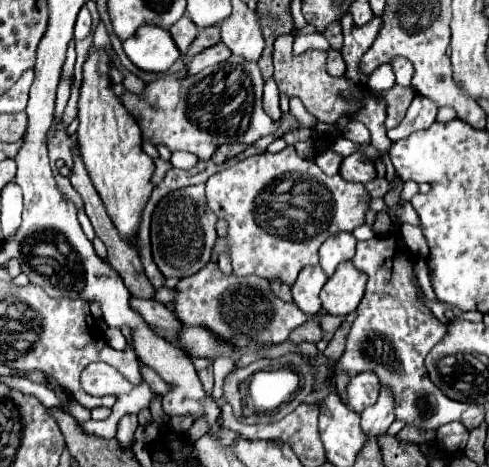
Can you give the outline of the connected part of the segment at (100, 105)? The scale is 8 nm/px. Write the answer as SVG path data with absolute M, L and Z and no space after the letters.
M92 47L90 49L90 55L88 55L88 61L84 63L84 83L82 83L82 93L80 93L80 101L78 101L78 119L80 119L80 127L78 127L78 131L76 131L76 135L78 135L78 149L80 149L80 157L82 157L82 161L84 161L84 165L86 165L86 169L88 169L88 175L90 175L90 181L92 181L92 185L94 185L94 189L98 191L98 195L100 195L100 199L102 199L102 203L104 203L104 207L106 207L106 213L108 213L108 217L114 221L114 227L118 229L118 233L120 233L120 237L126 241L126 243L130 243L130 245L134 245L136 247L136 251L138 251L138 245L136 245L136 233L138 233L138 229L140 229L140 221L142 221L142 211L144 211L144 207L146 207L146 203L148 203L148 199L150 199L150 195L152 195L152 191L154 191L154 183L152 183L152 173L154 173L154 161L142 151L142 133L140 133L140 127L138 127L138 123L136 123L136 119L126 111L126 107L122 105L122 101L110 91L110 85L112 85L112 81L110 81L110 75L108 75L108 67L110 67L110 57L104 53L104 51L100 51L98 47Z

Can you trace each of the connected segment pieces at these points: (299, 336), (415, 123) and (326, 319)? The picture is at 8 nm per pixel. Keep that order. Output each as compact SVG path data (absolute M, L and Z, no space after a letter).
M310 317L310 321L306 321L306 325L300 325L298 329L294 329L288 337L288 341L292 343L304 343L304 341L310 341L310 343L318 343L322 339L322 329L318 325L318 319Z
M416 95L412 105L408 107L408 113L406 117L402 119L402 123L398 127L394 127L392 131L388 131L388 137L392 141L398 141L418 129L426 129L430 127L434 121L436 121L436 103L430 101L428 97L422 97L422 95Z
M319 312L317 316L321 319L323 331L329 333L334 333L345 319L345 317L336 317L322 312Z

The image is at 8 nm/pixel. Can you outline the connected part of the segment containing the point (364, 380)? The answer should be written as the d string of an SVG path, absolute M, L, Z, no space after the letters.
M366 371L366 373L354 375L346 387L348 405L356 413L362 413L366 407L374 405L374 401L378 399L378 389L380 389L380 381L374 373Z

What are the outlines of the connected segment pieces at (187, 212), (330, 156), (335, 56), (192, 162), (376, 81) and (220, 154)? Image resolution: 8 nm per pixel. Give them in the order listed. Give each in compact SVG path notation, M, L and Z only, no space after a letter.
M192 185L166 195L152 215L152 253L164 277L190 277L204 269L216 241L216 215L210 211L204 185Z
M328 149L326 153L316 155L314 161L318 163L318 167L320 167L326 175L336 175L336 173L338 173L338 167L340 167L340 163L342 163L342 155L336 153L336 151L332 151L332 149Z
M328 49L326 55L328 55L328 73L334 75L334 77L344 75L346 73L346 63L344 63L342 55L338 51L334 51L334 49Z
M172 153L172 159L170 159L170 163L174 165L174 167L178 167L178 169L186 169L186 171L190 171L190 169L194 169L196 165L198 165L198 157L194 157L194 155L190 155L190 153Z
M382 64L376 68L368 77L367 86L372 91L385 91L391 88L384 88L390 83L392 67L390 64Z
M228 143L228 145L220 145L220 147L216 149L216 153L214 153L212 161L214 161L216 165L220 165L220 163L228 161L230 157L234 157L234 155L242 153L246 147L248 147L248 145L244 145L244 143Z

